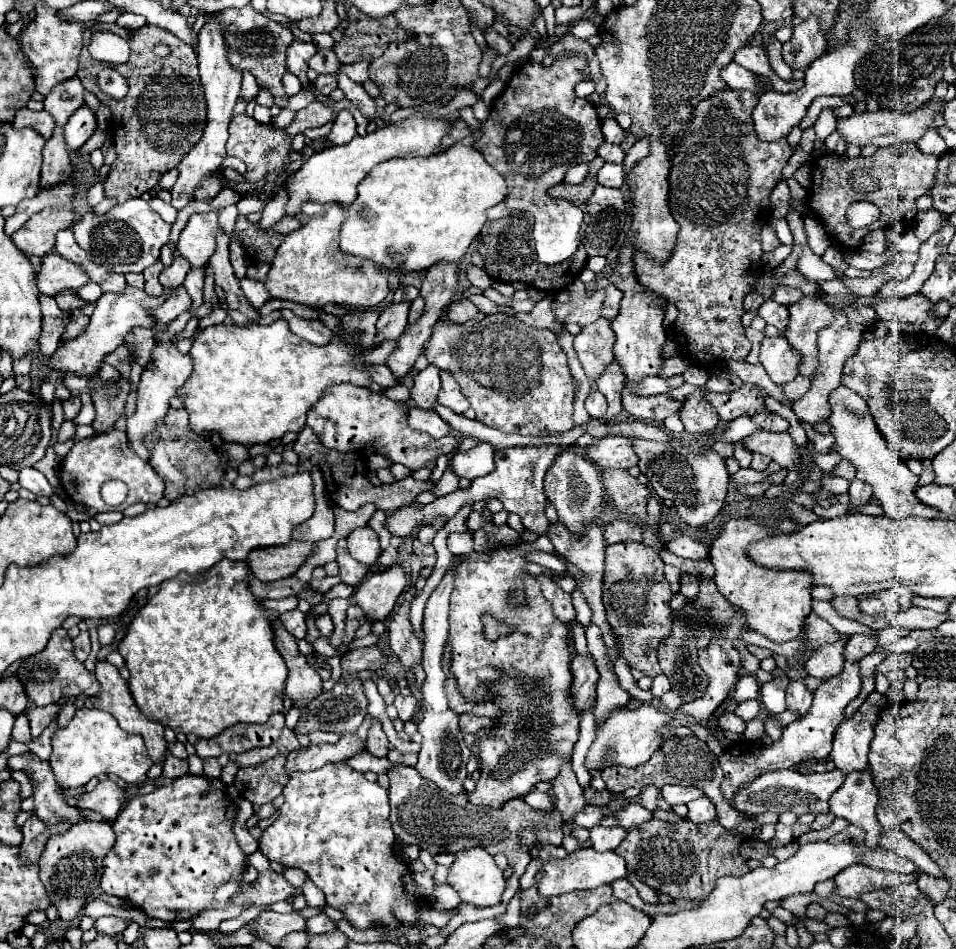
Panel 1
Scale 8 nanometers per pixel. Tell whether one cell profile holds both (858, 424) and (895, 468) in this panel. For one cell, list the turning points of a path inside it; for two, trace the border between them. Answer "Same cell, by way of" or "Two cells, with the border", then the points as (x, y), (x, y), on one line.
Same cell, by way of (877, 447)

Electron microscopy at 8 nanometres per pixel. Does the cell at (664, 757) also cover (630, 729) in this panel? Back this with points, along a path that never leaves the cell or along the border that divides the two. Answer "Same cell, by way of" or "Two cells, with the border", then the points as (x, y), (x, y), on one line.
Two cells, with the border (598, 773), (610, 766), (626, 768), (641, 766), (650, 760), (652, 754), (660, 748), (664, 741)

